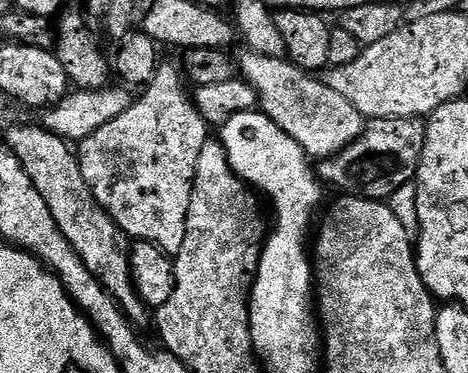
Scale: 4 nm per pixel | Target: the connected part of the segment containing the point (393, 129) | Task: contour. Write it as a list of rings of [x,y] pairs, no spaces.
[[[423,119],[405,120],[399,126],[376,126],[365,131],[363,136],[336,156],[321,159],[318,176],[325,185],[333,184],[340,192],[348,192],[349,197],[365,200],[387,201],[387,196],[395,194],[399,188],[409,187],[415,181],[420,165],[420,155],[424,145]]]

